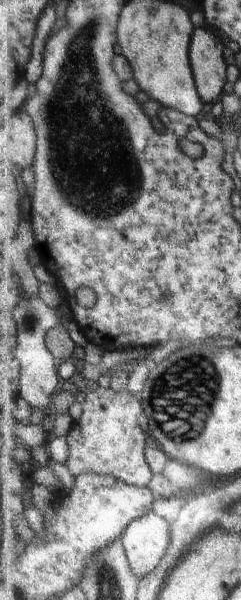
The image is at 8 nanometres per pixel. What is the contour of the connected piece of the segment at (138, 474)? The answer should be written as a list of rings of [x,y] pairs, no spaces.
[[[98,387],[82,396],[82,413],[68,432],[70,459],[65,463],[74,478],[82,474],[113,476],[128,481],[130,485],[148,487],[154,479],[148,465],[146,439],[148,431],[142,430],[137,420],[144,416],[142,399],[129,390],[113,391]]]

